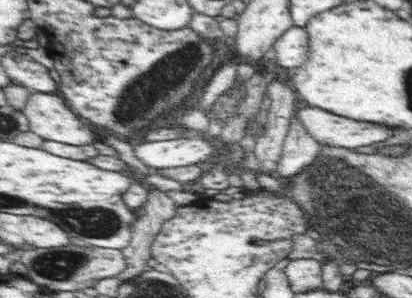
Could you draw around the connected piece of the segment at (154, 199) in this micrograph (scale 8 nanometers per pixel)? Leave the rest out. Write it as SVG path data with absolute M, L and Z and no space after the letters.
M149 188L146 202L141 206L136 222L132 223L132 236L128 246L121 251L125 256L125 269L117 276L119 282L137 277L141 272L149 271L148 260L151 257L151 244L162 230L162 225L176 216L178 204L166 193Z

